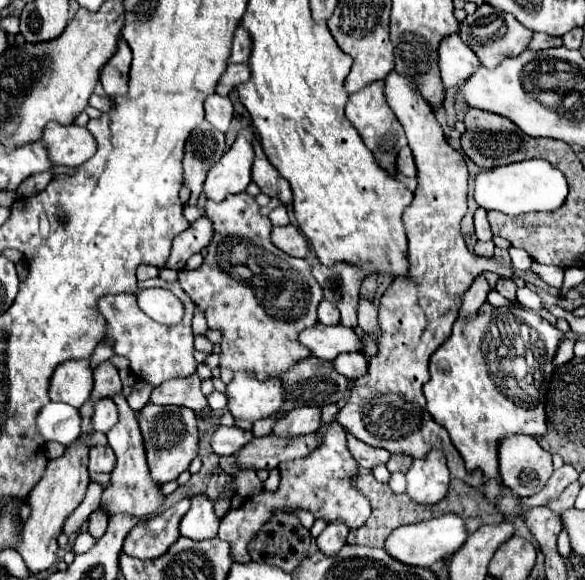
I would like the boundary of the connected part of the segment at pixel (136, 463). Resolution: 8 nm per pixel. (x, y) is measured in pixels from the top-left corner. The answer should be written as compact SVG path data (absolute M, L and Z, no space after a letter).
M121 394L113 396L113 402L119 406L121 418L119 418L119 424L107 434L107 438L117 456L117 466L111 472L113 484L109 488L105 488L105 492L103 492L103 502L107 504L109 514L127 512L127 514L143 518L143 516L155 514L163 506L165 496L161 494L161 484L153 482L153 478L149 478L149 466L147 466L147 458L145 458L145 446L143 446L137 414L129 408L127 400Z

